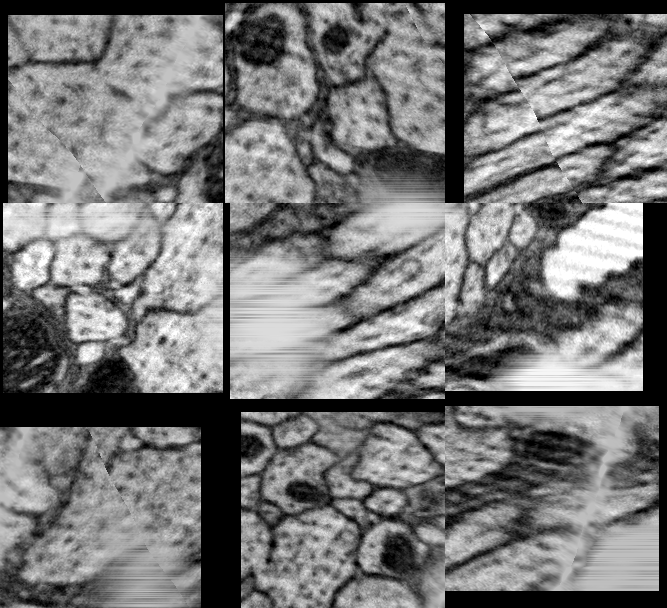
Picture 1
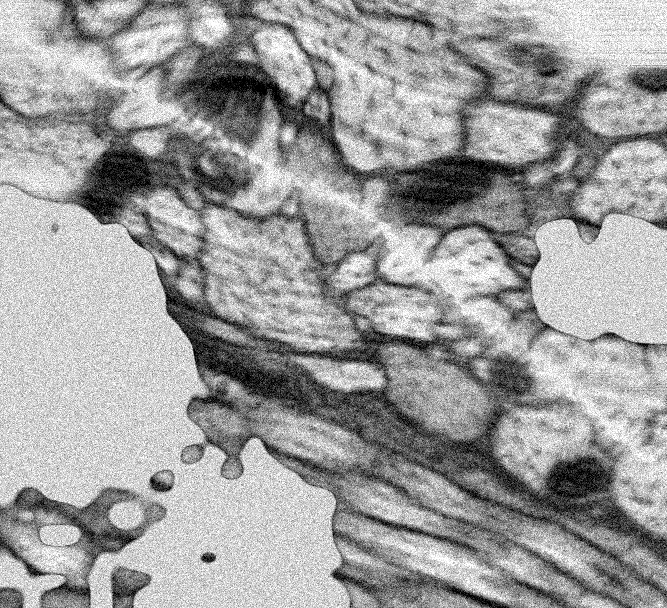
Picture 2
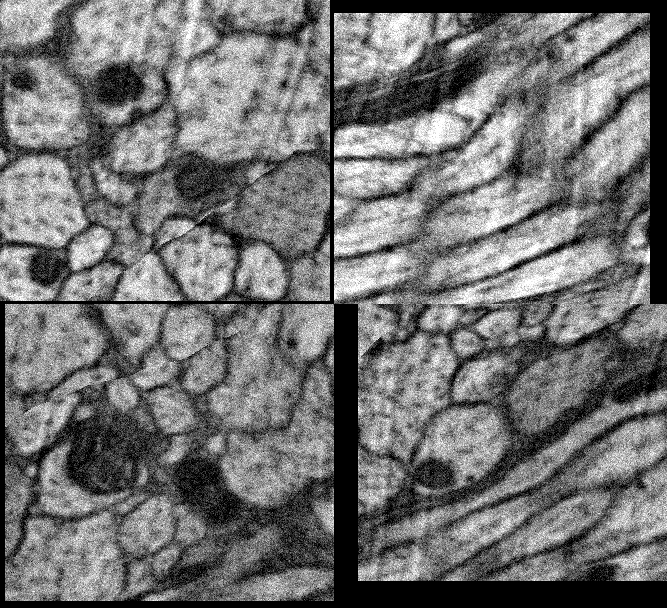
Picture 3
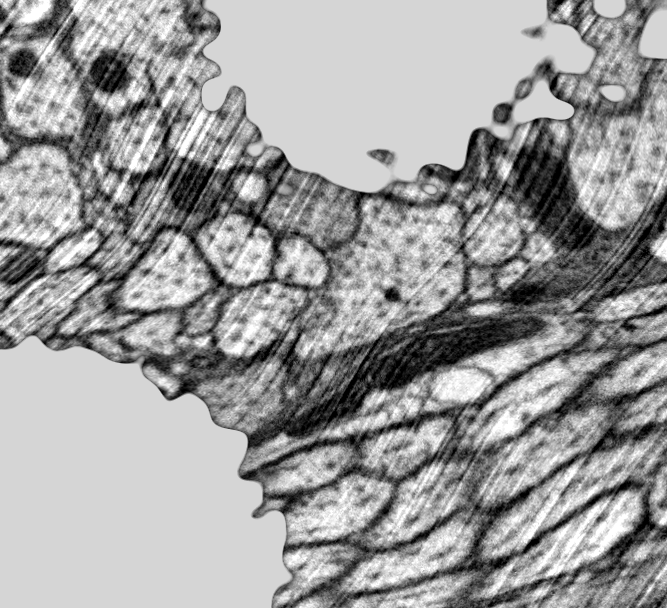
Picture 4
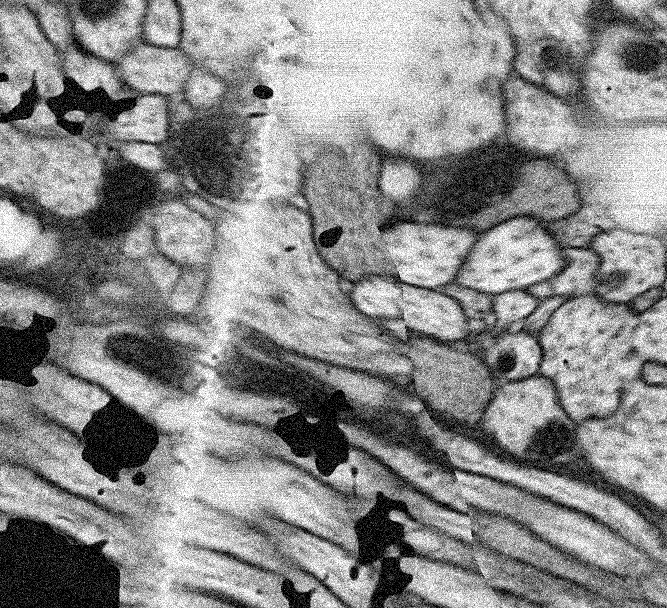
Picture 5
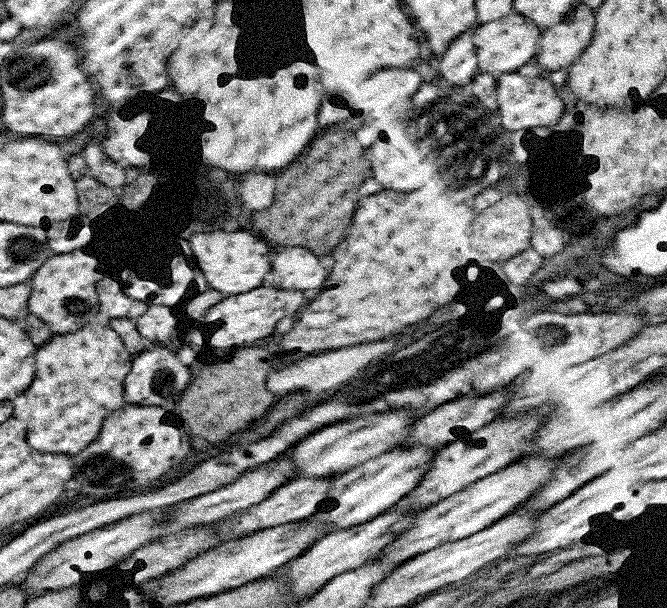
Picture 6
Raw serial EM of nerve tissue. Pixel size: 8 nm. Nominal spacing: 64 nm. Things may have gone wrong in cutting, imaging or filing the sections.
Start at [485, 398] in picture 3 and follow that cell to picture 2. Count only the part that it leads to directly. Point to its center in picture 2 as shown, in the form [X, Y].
[520, 371]

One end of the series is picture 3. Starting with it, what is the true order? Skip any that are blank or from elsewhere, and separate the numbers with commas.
3, 4, 5, 6, 2, 1

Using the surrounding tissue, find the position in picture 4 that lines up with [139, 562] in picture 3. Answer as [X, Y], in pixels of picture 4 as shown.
[480, 271]

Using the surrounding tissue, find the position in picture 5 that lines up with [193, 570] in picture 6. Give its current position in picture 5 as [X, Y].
[475, 588]

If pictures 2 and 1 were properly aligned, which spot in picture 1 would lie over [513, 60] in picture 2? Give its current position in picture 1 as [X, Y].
[351, 41]

